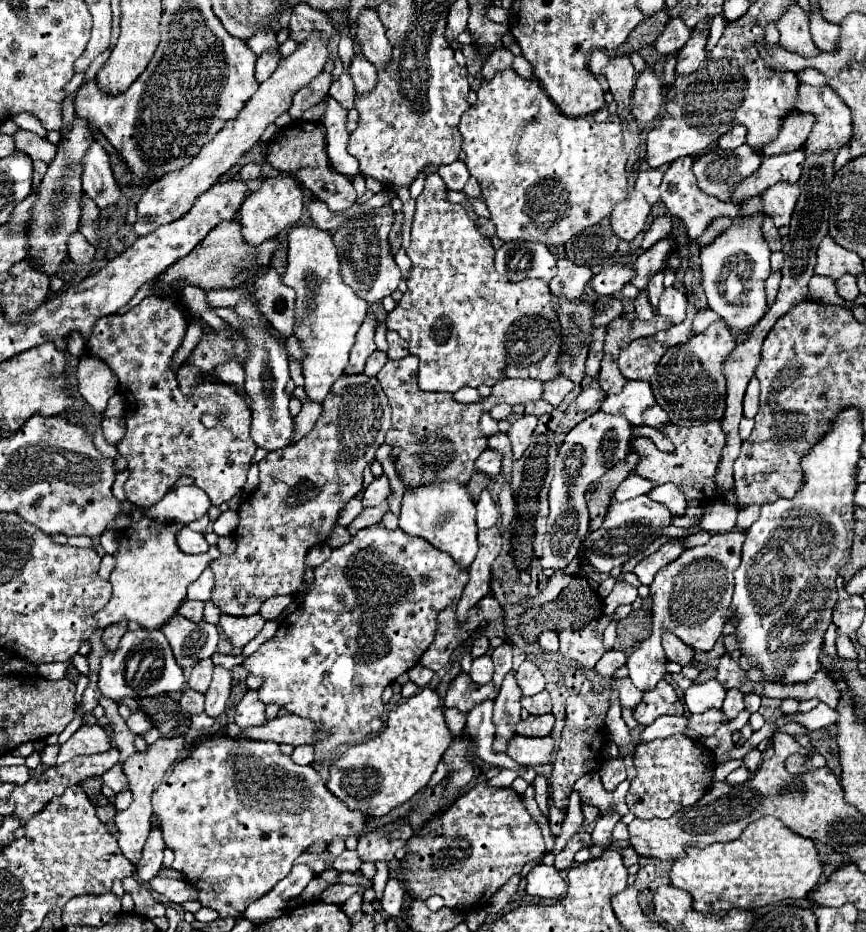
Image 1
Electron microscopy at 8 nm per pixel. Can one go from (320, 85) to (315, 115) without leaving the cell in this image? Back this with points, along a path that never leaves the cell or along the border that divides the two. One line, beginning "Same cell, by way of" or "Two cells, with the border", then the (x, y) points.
Two cells, with the border (301, 120), (304, 111), (310, 109), (311, 107), (325, 100)

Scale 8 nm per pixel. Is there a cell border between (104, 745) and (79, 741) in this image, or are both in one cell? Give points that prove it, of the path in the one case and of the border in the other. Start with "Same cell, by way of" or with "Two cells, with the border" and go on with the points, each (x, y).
Same cell, by way of (91, 743)

